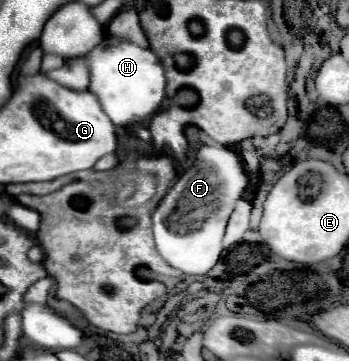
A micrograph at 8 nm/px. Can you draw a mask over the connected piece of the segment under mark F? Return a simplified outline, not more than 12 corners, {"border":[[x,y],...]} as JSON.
{"border":[[201,147],[153,213],[159,255],[205,275],[249,183]]}

